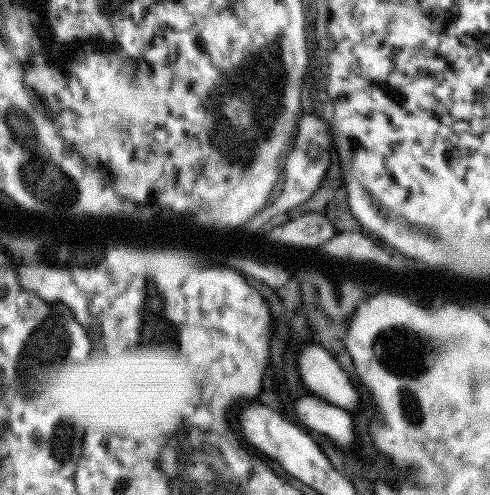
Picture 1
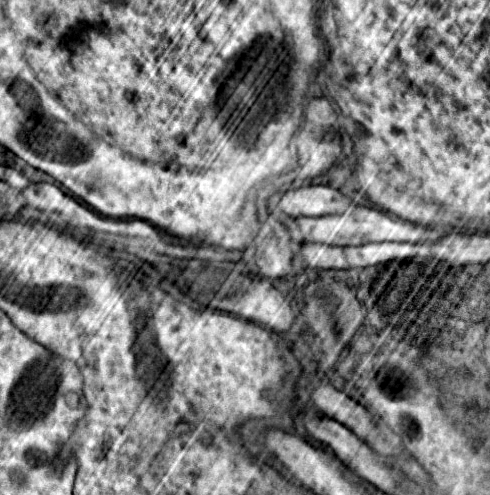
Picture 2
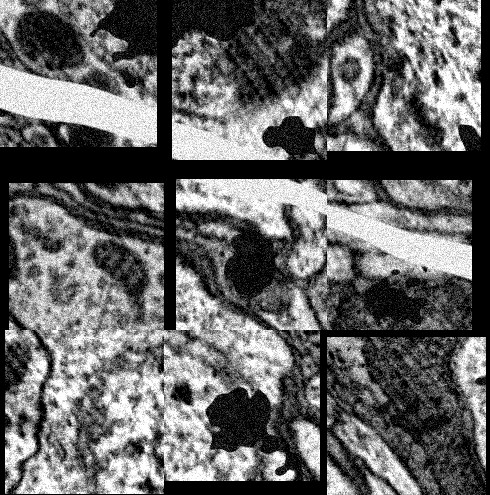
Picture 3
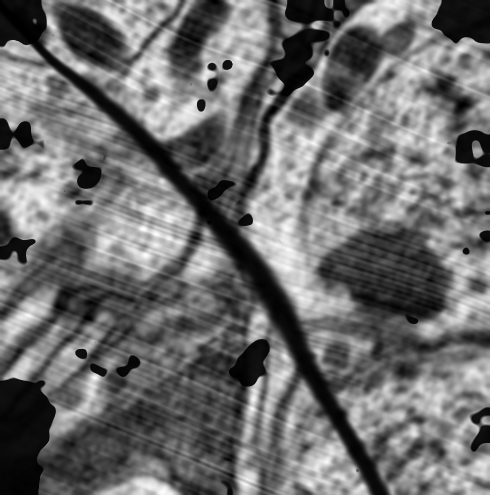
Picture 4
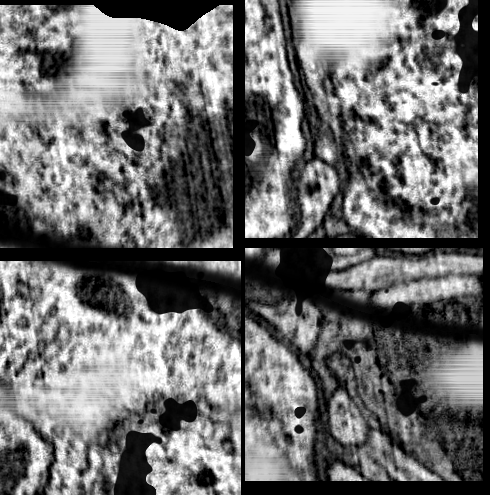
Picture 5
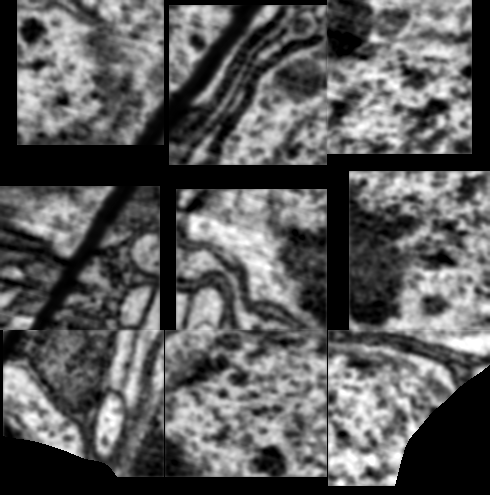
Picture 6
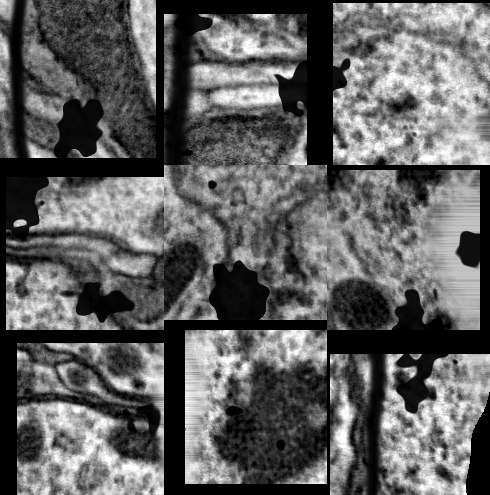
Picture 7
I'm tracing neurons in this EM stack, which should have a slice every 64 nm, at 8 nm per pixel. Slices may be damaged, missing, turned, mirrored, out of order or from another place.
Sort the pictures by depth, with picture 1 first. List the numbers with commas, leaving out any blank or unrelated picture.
1, 2, 4, 6, 3, 5, 7

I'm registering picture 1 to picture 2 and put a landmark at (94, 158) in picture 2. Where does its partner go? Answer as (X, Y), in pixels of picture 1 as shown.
(87, 201)

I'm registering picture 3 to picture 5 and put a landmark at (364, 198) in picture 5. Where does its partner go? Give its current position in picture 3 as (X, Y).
(402, 99)

